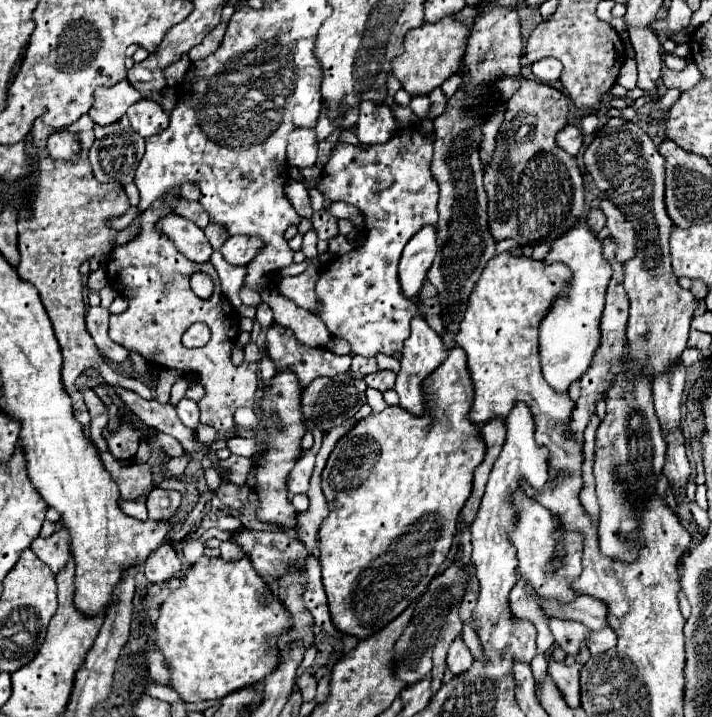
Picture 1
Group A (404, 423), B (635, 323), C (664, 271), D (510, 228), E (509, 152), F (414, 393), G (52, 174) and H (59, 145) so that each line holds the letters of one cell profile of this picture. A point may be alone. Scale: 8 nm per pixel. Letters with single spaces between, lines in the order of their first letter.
A
B C
D E
F
G
H

